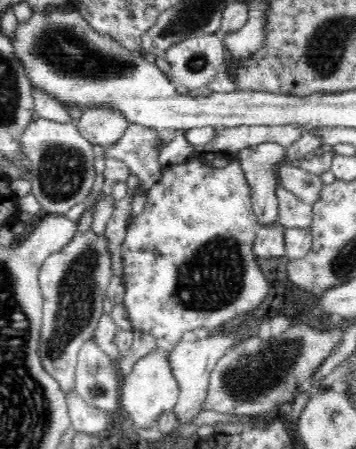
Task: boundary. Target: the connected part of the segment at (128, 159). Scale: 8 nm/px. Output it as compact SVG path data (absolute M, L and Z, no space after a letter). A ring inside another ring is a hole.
M131 124L120 140L105 148L106 158L122 160L130 172L138 175L140 191L144 194L160 181L164 169L158 161L161 151L159 133L156 129Z

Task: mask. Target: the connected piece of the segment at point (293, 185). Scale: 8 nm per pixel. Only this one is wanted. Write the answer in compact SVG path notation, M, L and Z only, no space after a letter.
M286 159L276 168L276 176L279 185L310 205L321 196L323 182L319 175L294 167Z

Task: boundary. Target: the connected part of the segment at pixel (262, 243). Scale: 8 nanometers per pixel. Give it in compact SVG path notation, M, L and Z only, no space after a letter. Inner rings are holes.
M276 221L269 225L262 225L256 230L256 238L254 238L254 246L252 251L258 258L284 258L286 257L286 249L284 248L284 232L286 227Z

